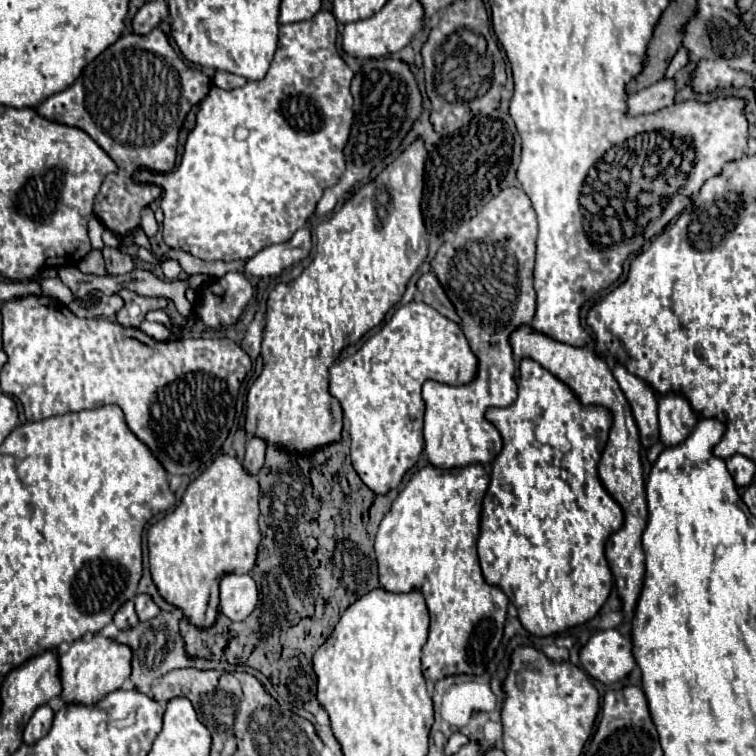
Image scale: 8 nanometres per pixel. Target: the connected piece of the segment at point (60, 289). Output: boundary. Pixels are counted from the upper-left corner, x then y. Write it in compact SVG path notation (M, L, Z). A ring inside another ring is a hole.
M55 277L55 279L43 279L43 281L41 281L41 291L43 291L47 297L53 297L53 299L65 303L65 305L69 305L69 303L73 301L71 289L69 289L59 277Z

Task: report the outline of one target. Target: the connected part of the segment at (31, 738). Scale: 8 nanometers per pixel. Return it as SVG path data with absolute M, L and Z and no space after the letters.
M41 705L33 717L29 719L29 723L25 725L25 731L23 731L23 741L25 743L35 743L39 741L43 735L47 735L47 731L51 729L51 723L53 723L53 709L49 705Z

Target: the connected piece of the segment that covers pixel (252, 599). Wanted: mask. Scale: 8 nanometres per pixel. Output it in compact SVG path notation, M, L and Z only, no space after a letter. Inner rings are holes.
M229 573L221 579L221 613L231 621L243 621L255 609L257 595L257 585L251 575Z

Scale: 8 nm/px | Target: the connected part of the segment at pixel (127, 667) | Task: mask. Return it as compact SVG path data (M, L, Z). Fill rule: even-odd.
M101 633L91 635L91 639L77 639L67 653L61 655L61 683L63 683L63 701L79 701L85 705L97 703L103 695L121 689L125 679L131 675L133 651L129 645L123 645L115 639L109 639Z

